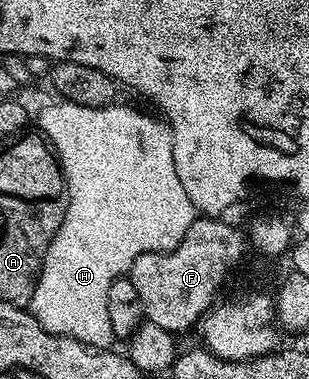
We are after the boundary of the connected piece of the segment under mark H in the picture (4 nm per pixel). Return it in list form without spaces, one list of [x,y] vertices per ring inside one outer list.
[[[54,100],[54,105],[45,105],[41,109],[41,114],[36,114],[35,125],[47,138],[52,150],[57,155],[57,160],[61,162],[61,171],[65,175],[65,187],[69,190],[69,206],[65,212],[63,223],[55,235],[55,239],[49,245],[49,250],[45,256],[45,262],[41,268],[41,278],[37,280],[35,295],[31,302],[31,312],[35,320],[43,326],[48,333],[58,333],[64,337],[70,337],[76,341],[83,342],[90,349],[108,349],[114,344],[115,338],[111,331],[111,318],[107,315],[107,287],[117,277],[128,274],[131,263],[139,259],[139,255],[144,253],[167,253],[174,249],[187,235],[187,227],[196,221],[199,214],[197,208],[187,199],[187,191],[183,191],[183,183],[179,183],[179,175],[175,175],[175,159],[173,158],[173,135],[164,120],[156,121],[153,117],[148,117],[145,113],[140,113],[137,109],[131,109],[122,103],[114,103],[107,107],[79,107],[79,103],[70,101]]]

